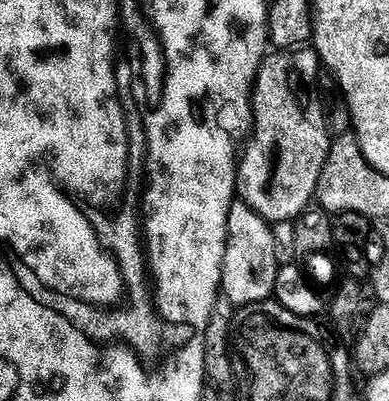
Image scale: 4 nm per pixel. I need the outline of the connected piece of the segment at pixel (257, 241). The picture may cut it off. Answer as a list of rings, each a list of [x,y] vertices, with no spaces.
[[[242,201],[233,202],[228,214],[228,236],[226,237],[226,257],[222,265],[223,298],[239,309],[255,303],[267,303],[276,293],[275,235],[273,224],[269,223],[250,205]]]

